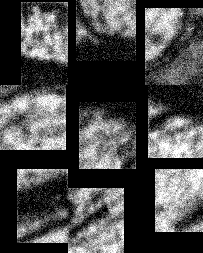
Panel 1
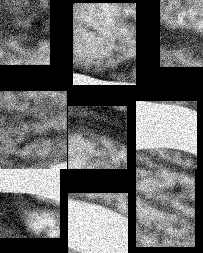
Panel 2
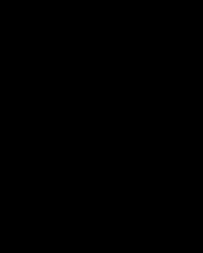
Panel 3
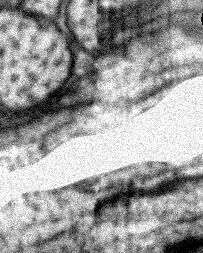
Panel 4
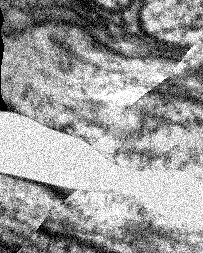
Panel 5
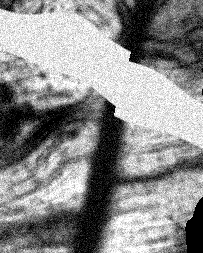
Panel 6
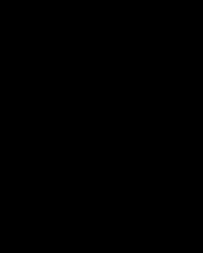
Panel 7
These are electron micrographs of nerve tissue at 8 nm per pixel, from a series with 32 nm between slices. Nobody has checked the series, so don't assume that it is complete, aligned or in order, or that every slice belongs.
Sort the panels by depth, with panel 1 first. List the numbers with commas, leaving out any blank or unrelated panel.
1, 6, 5, 4, 2

